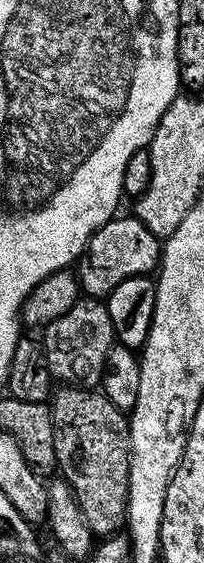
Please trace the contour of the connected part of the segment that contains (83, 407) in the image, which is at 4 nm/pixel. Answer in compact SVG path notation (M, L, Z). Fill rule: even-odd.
M65 385L52 394L49 405L51 427L55 431L55 455L60 476L73 487L79 507L83 507L83 519L91 527L94 538L112 537L126 524L127 495L129 494L129 418L96 388L83 389Z

